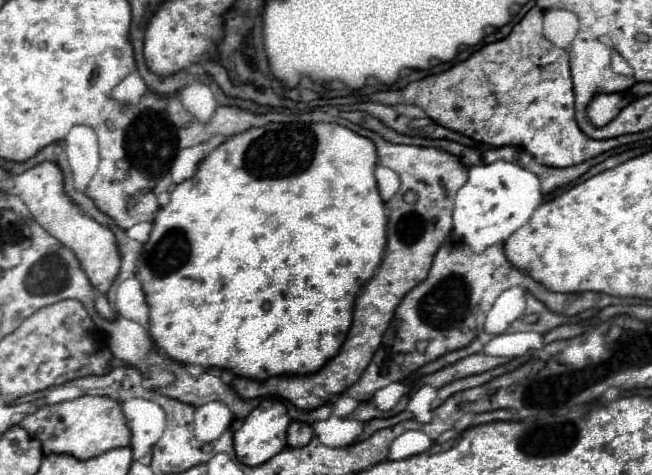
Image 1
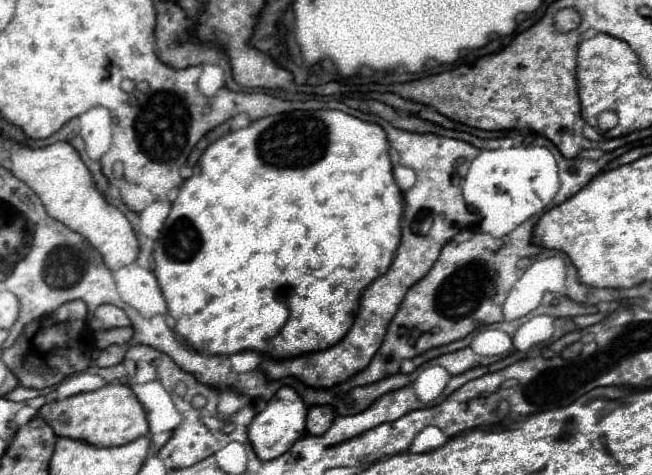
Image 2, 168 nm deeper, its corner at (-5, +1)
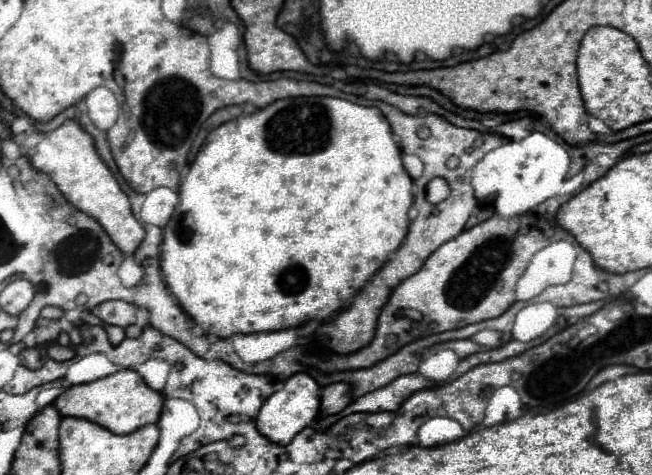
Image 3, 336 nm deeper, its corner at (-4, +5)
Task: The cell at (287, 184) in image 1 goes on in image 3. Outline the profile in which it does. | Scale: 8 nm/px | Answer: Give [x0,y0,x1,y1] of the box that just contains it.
[162,97,414,339]

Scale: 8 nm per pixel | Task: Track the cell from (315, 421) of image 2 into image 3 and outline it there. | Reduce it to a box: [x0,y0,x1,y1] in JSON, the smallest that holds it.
[322,383,352,415]

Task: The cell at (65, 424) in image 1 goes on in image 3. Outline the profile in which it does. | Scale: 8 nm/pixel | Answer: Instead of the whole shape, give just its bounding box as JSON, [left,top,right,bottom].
[54,369,164,435]

